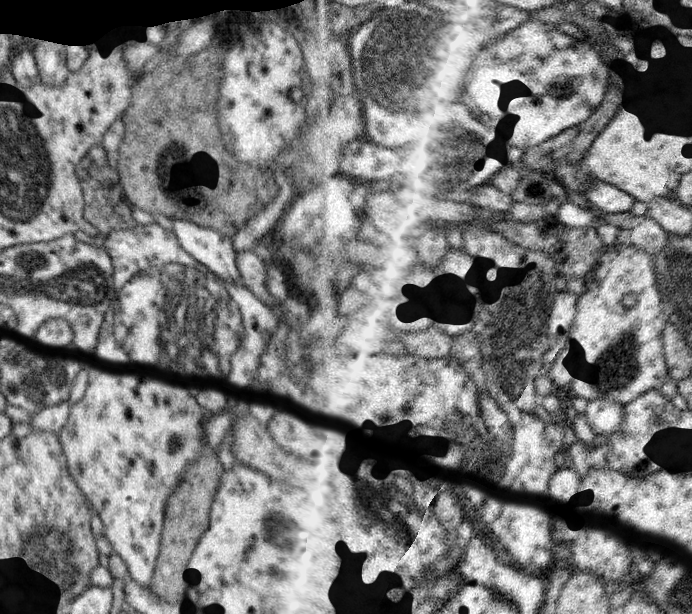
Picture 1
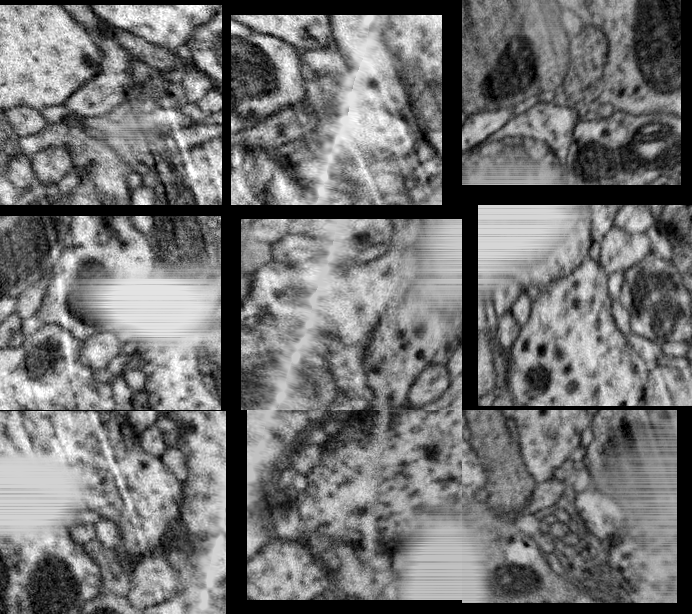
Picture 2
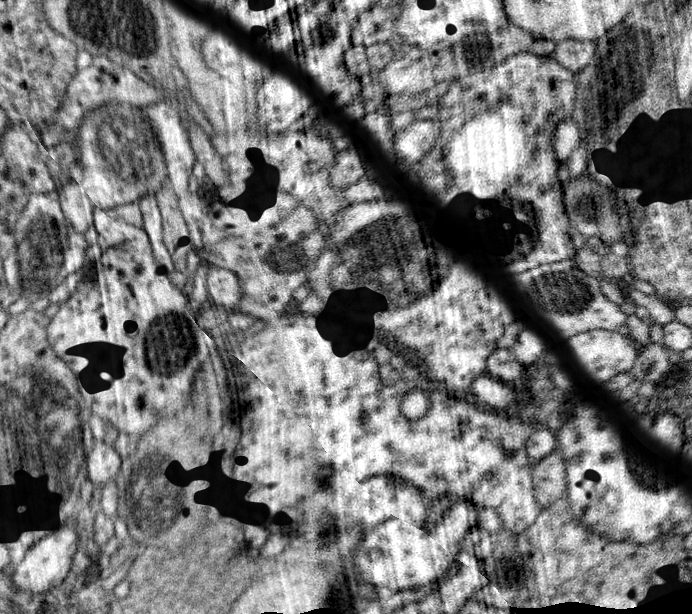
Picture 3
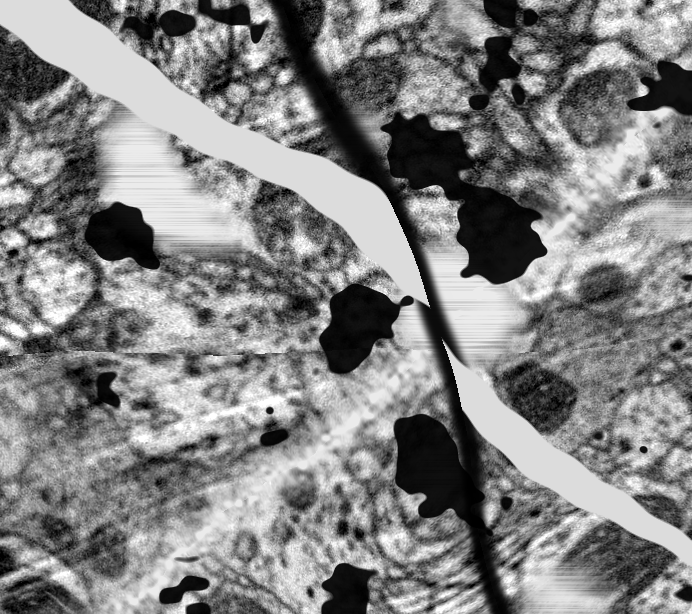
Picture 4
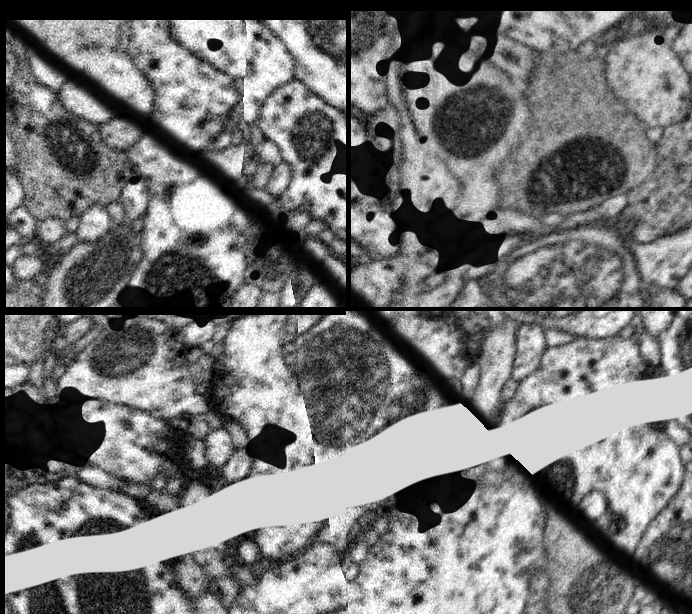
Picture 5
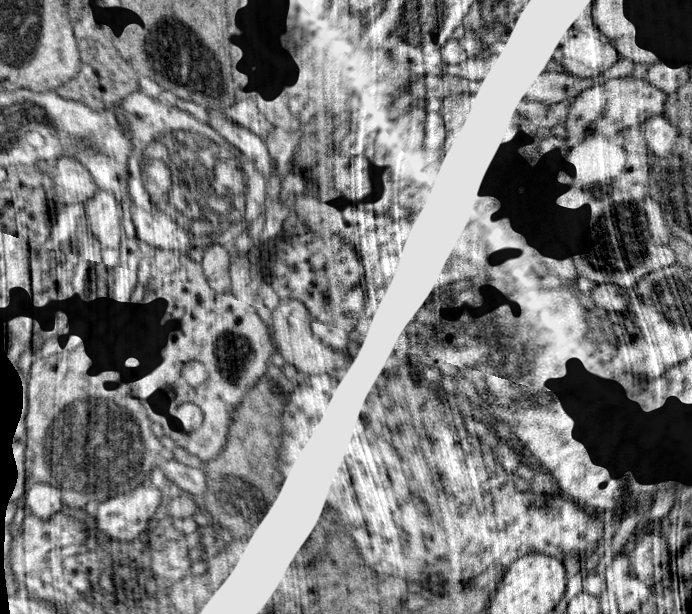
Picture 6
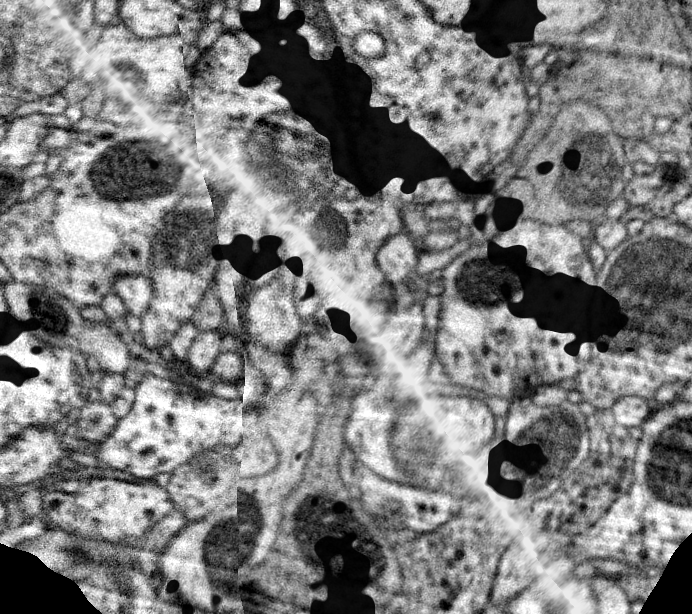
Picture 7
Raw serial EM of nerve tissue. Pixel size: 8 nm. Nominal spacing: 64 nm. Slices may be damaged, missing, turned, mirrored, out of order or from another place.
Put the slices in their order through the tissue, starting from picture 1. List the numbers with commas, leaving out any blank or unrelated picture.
1, 2, 4, 6, 5, 3, 7

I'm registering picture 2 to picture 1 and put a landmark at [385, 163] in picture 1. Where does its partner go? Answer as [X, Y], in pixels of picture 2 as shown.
[304, 60]

